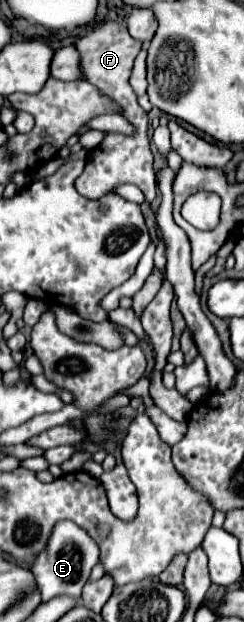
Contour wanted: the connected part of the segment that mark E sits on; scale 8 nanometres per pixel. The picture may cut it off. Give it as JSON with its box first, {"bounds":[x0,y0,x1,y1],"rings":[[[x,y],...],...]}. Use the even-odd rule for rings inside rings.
{"bounds":[31,521,99,601],"rings":[[[73,521],[55,523],[47,549],[35,557],[35,563],[31,567],[31,571],[35,573],[35,581],[37,581],[41,599],[49,601],[51,597],[57,597],[57,595],[79,597],[81,589],[87,583],[89,573],[97,561],[99,561],[99,545],[95,545],[95,541],[91,539],[91,535],[87,531],[83,531]]]}

